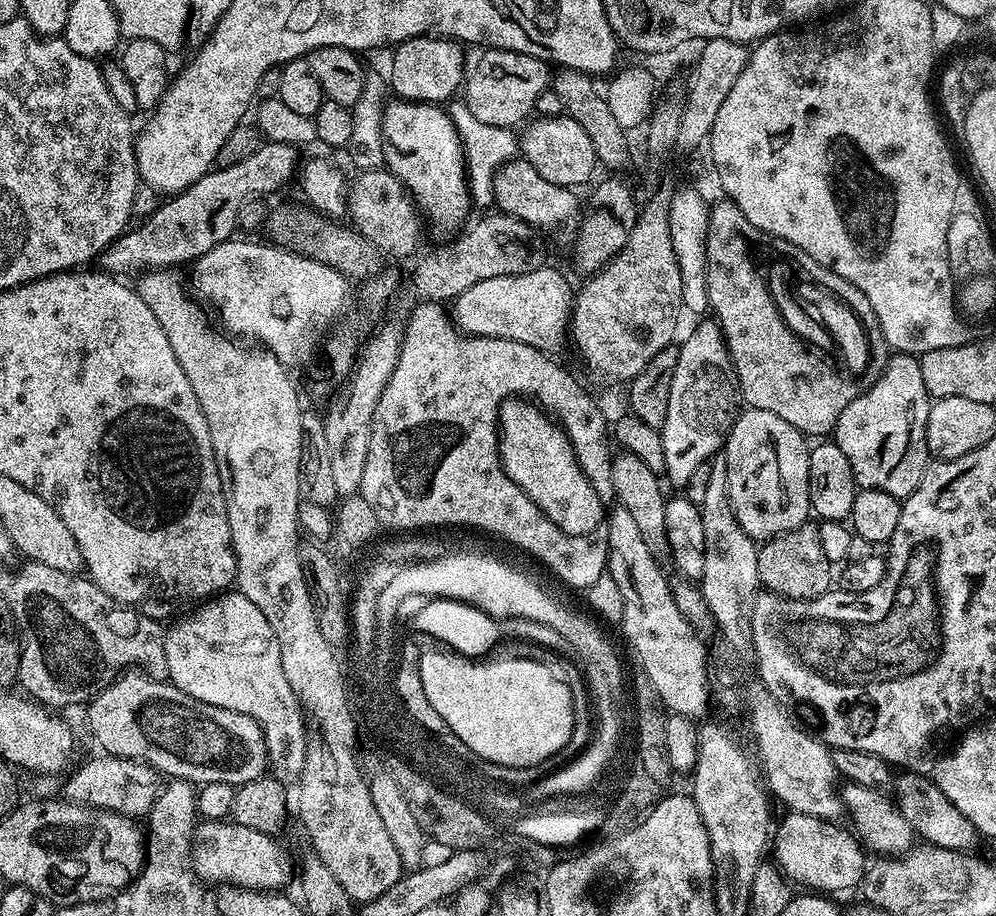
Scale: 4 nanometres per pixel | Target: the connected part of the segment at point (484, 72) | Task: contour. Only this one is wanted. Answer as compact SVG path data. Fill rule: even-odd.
M489 48L483 54L485 56L477 62L476 69L467 73L462 88L463 103L467 104L470 114L474 114L478 122L486 122L486 126L515 129L516 124L523 125L536 112L538 96L550 88L549 65L514 50Z

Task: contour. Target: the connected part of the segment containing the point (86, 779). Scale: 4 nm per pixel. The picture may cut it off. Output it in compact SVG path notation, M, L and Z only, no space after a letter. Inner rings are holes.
M107 754L99 755L93 760L86 761L80 769L77 767L67 777L69 780L62 784L63 799L73 800L75 804L89 804L92 808L105 808L123 816L147 817L162 787L161 773L140 760L127 760L121 756Z

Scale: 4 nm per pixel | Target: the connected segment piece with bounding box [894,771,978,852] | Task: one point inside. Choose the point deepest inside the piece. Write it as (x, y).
(932, 816)

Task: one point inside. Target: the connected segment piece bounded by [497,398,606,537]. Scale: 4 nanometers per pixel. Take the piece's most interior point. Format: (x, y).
(535, 452)

